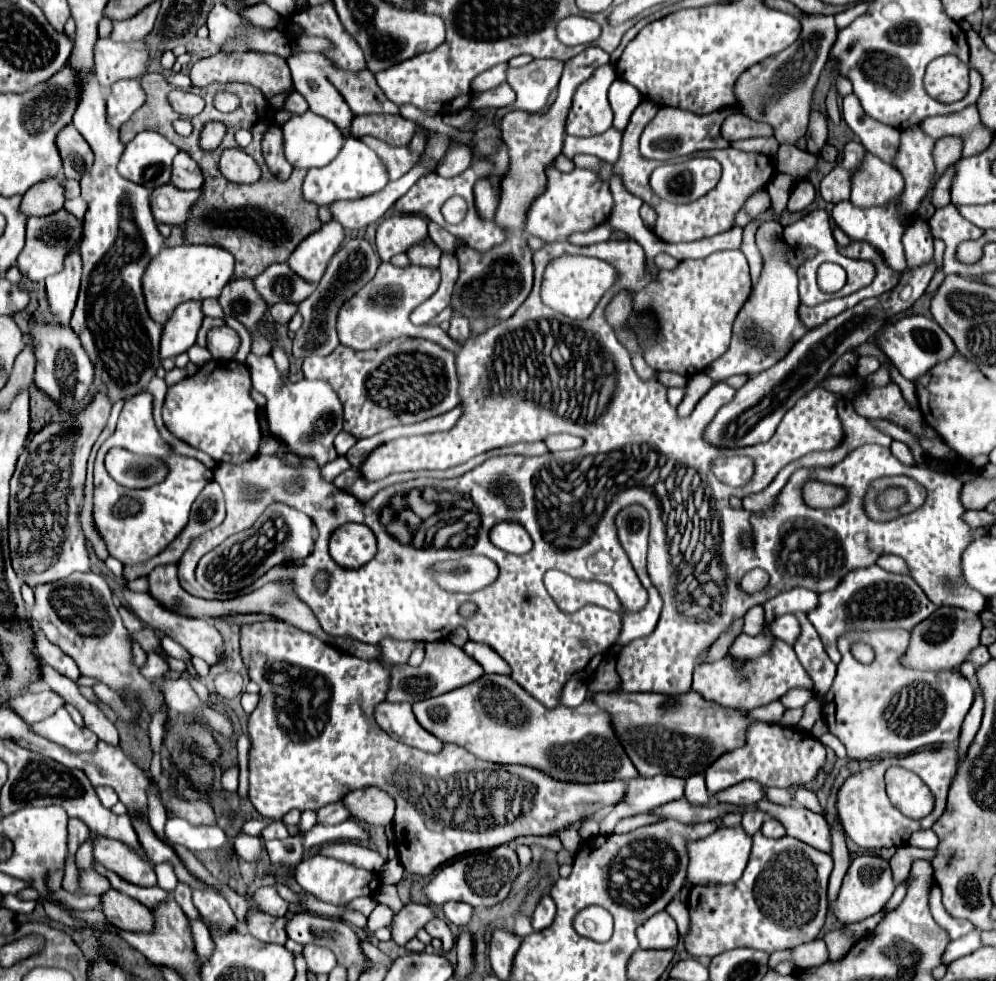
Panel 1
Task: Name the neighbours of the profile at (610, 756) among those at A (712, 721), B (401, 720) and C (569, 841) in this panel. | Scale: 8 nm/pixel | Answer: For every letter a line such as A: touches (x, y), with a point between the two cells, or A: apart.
A: touches (614, 728)
B: touches (423, 727)
C: apart

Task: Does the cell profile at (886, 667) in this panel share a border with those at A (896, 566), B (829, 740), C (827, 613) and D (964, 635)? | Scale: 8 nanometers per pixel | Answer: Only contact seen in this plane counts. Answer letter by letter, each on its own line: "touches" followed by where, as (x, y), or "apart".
A: apart
B: touches (840, 740)
C: touches (864, 629)
D: touches (919, 669)

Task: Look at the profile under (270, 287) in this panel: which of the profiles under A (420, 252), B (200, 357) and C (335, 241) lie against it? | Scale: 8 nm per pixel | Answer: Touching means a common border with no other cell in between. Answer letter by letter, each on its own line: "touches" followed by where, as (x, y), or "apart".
A: apart
B: apart
C: touches (299, 274)

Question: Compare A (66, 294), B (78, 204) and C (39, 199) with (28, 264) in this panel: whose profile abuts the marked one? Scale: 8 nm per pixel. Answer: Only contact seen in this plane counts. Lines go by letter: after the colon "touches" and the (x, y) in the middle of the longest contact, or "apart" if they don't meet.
A: touches (64, 264)
B: touches (72, 213)
C: touches (45, 214)

